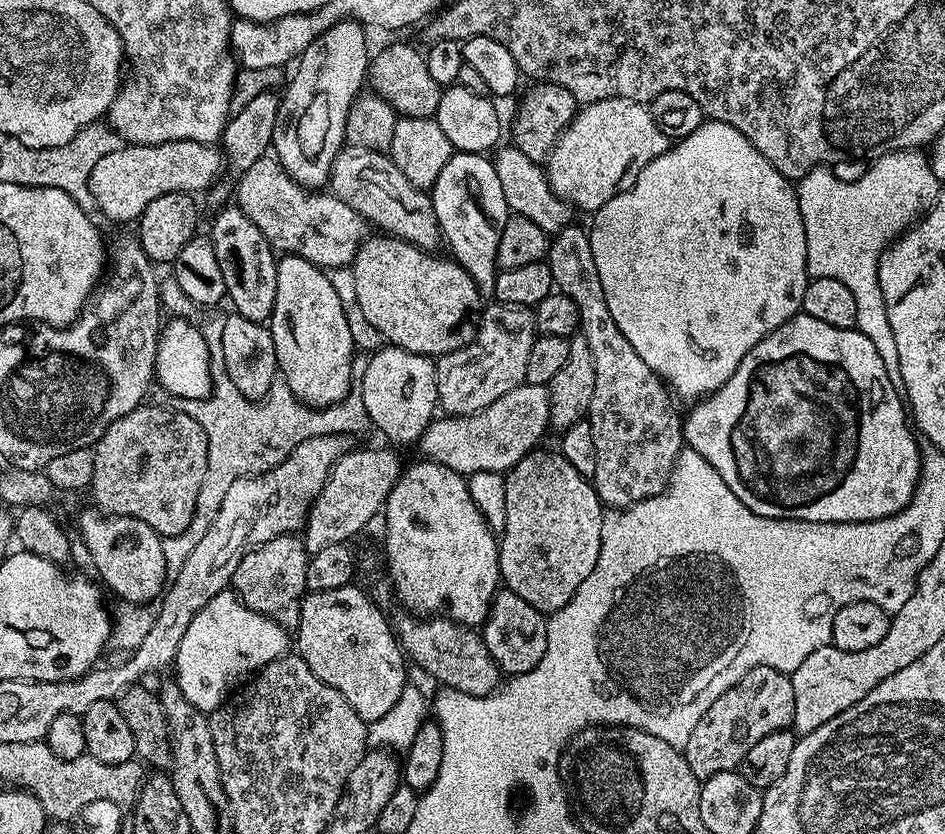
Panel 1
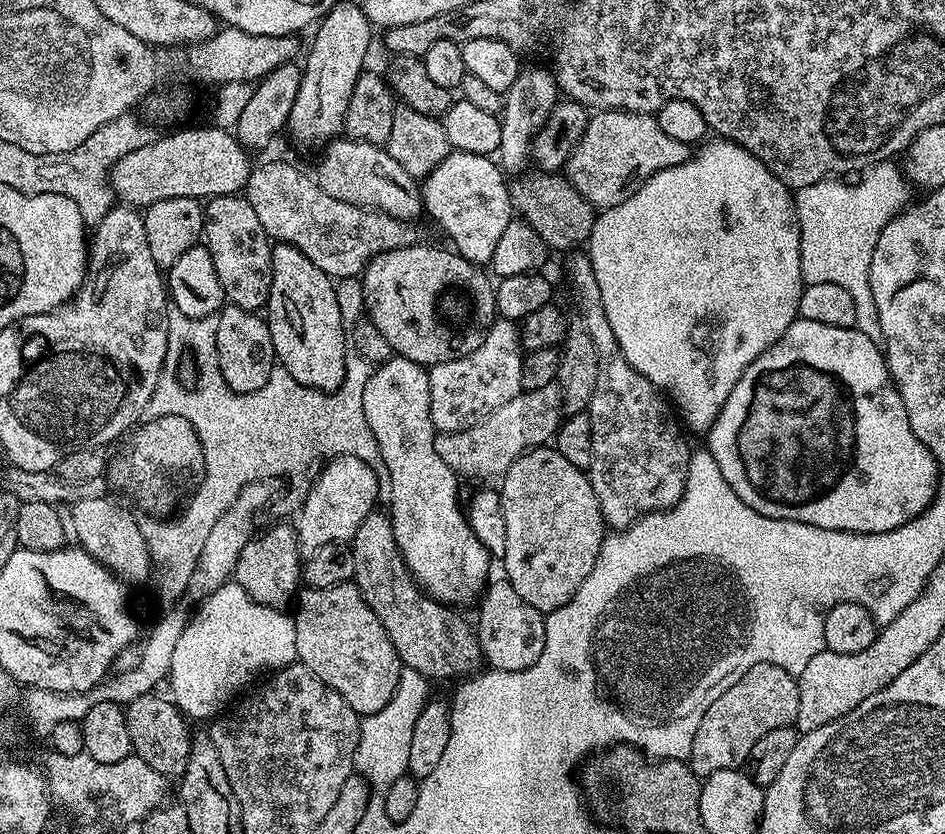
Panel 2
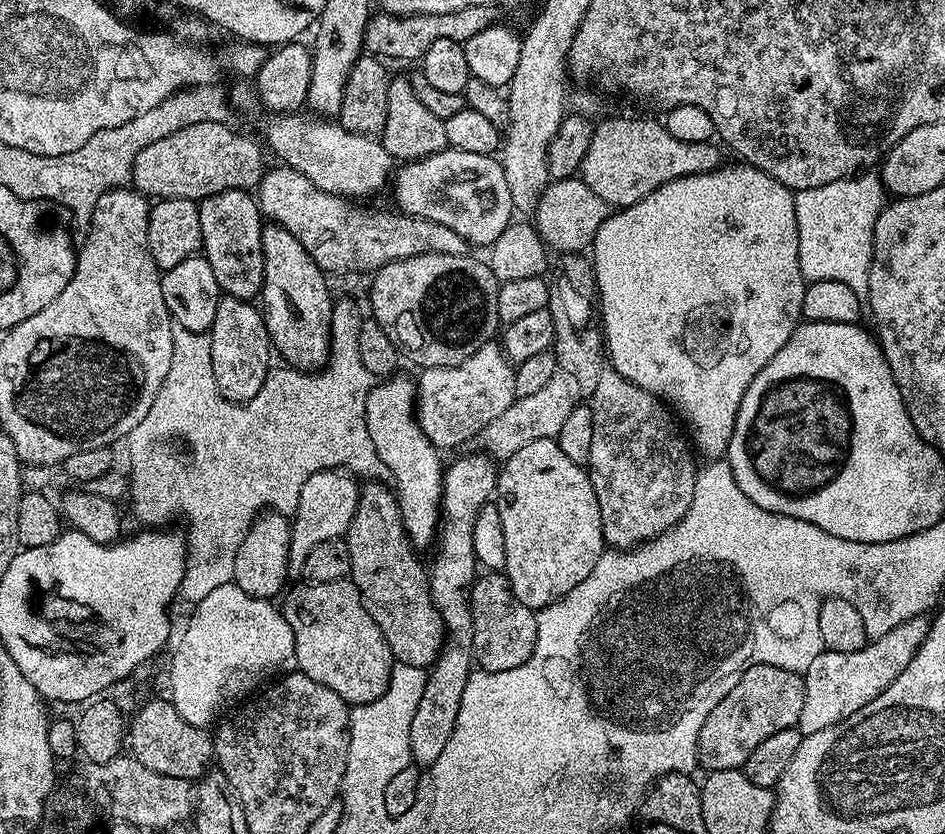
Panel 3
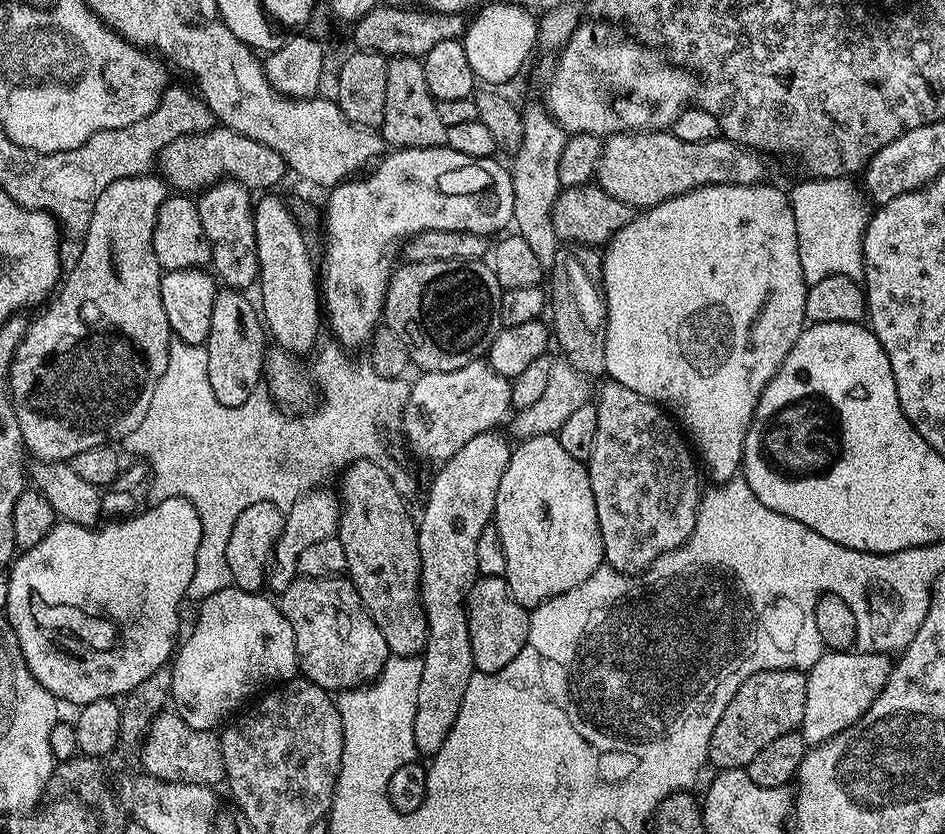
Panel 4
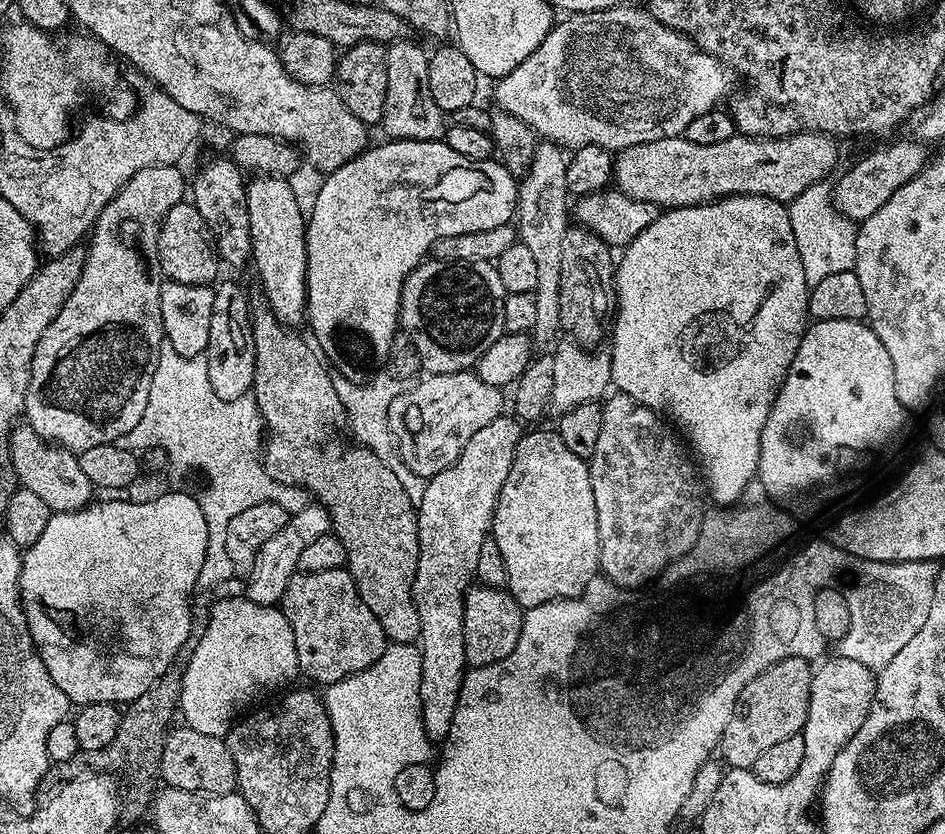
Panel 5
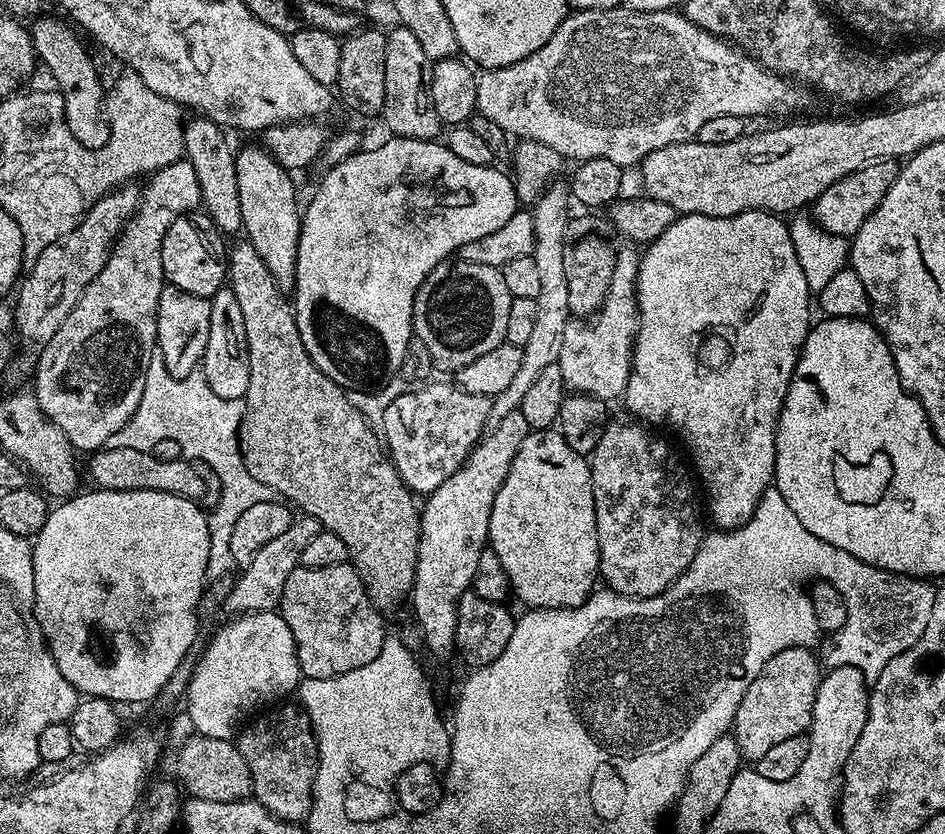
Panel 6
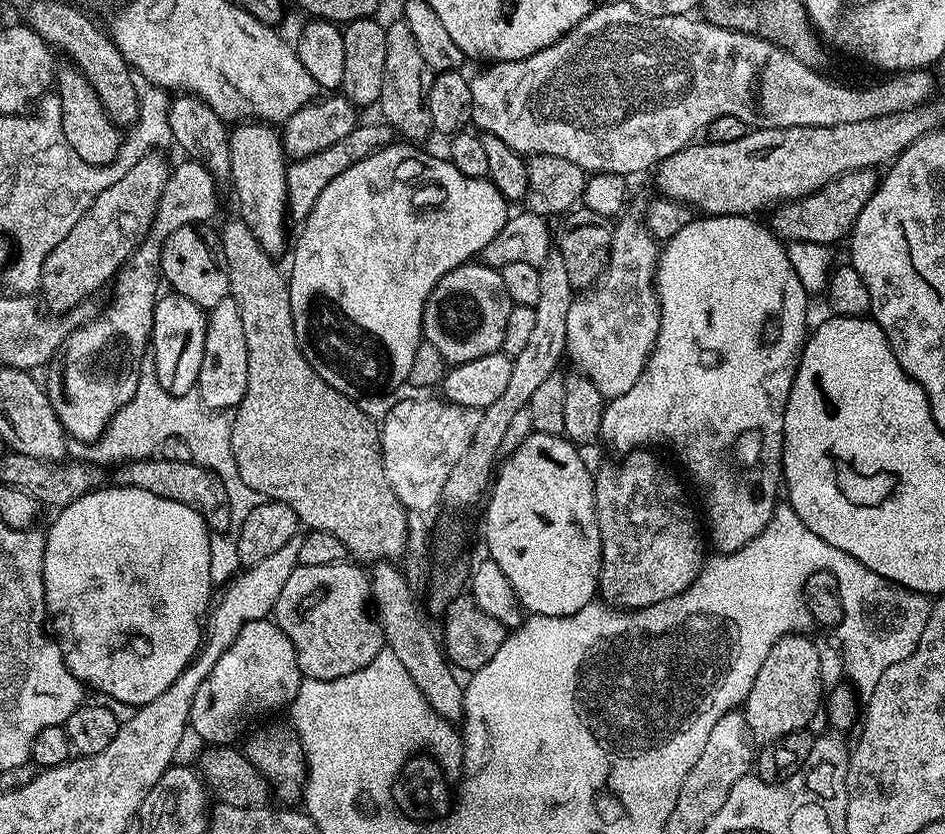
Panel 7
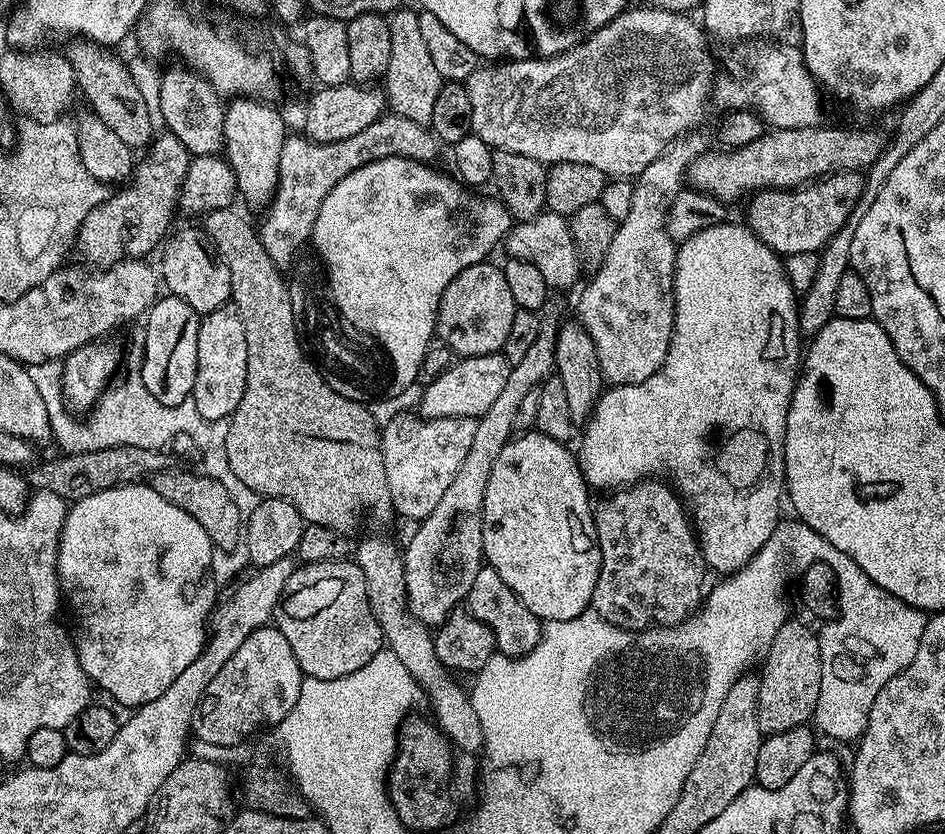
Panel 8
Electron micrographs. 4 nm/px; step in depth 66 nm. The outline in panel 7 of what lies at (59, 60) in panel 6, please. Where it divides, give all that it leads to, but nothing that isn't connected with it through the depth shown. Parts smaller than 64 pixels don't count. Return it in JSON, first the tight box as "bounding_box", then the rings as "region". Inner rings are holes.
{"bounding_box":[54,66,122,166],"region":[[[74,66],[57,67],[54,72],[54,92],[60,102],[60,125],[66,134],[75,154],[87,164],[103,166],[112,163],[118,154],[122,132],[118,125],[108,117],[104,107],[94,94],[94,86]]]}

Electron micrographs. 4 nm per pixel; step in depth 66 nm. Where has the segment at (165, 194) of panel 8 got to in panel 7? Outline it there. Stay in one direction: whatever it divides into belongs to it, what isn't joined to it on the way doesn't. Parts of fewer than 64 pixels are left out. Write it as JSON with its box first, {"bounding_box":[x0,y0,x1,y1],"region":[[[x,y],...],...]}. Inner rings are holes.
{"bounding_box":[40,152,170,308],"region":[[[148,152],[106,190],[74,222],[70,234],[50,250],[40,274],[40,288],[56,292],[56,304],[70,308],[111,281],[130,254],[152,229],[152,219],[170,173],[164,154]]]}

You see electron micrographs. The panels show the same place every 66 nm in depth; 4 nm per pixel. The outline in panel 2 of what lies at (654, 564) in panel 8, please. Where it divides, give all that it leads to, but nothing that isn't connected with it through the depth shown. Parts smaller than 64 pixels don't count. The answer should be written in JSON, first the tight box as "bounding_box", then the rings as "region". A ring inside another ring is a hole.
{"bounding_box":[564,250,690,530],"region":[[[572,250],[565,256],[568,257],[564,260],[564,276],[584,323],[582,331],[590,334],[590,342],[594,342],[598,353],[598,382],[594,382],[594,394],[586,409],[594,442],[594,458],[586,475],[600,503],[605,525],[623,530],[647,512],[673,508],[683,498],[690,447],[684,437],[685,429],[665,393],[626,362],[618,338],[610,330],[602,306],[602,290],[598,290],[598,278],[594,278],[587,251]]]}

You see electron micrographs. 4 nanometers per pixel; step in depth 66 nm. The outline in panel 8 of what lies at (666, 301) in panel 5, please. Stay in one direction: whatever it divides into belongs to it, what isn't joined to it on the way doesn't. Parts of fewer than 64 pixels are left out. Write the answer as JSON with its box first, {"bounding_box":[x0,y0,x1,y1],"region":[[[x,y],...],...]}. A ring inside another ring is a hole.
{"bounding_box":[578,222,802,574],"region":[[[725,222],[722,224],[715,224],[706,230],[702,230],[698,234],[694,234],[691,238],[683,241],[676,249],[676,274],[674,277],[674,299],[676,301],[676,326],[672,333],[672,341],[670,348],[664,359],[664,365],[654,373],[650,378],[646,378],[646,382],[641,384],[622,384],[619,386],[605,387],[604,391],[600,393],[600,397],[596,399],[596,404],[592,408],[592,415],[588,417],[586,423],[583,425],[584,437],[580,440],[580,452],[578,448],[578,459],[580,461],[580,469],[584,475],[584,481],[587,482],[589,489],[596,490],[596,488],[608,488],[607,490],[619,490],[627,488],[631,485],[640,483],[645,478],[663,478],[674,489],[677,496],[686,501],[687,511],[690,513],[690,519],[694,525],[695,535],[700,541],[700,549],[704,555],[704,563],[709,569],[712,568],[716,574],[731,574],[739,570],[742,566],[746,566],[753,558],[754,554],[758,554],[758,550],[762,550],[764,543],[770,538],[770,534],[774,534],[777,524],[781,523],[782,515],[780,516],[780,500],[782,504],[782,497],[786,492],[786,485],[784,483],[784,435],[786,434],[786,414],[790,410],[790,402],[792,401],[792,392],[796,388],[796,381],[802,371],[802,344],[800,348],[800,340],[802,341],[802,333],[800,330],[800,309],[798,307],[798,294],[790,286],[788,275],[784,269],[784,261],[774,250],[770,250],[770,246],[766,246],[766,242],[762,242],[754,233],[752,229],[745,226],[743,223],[731,224]]]}

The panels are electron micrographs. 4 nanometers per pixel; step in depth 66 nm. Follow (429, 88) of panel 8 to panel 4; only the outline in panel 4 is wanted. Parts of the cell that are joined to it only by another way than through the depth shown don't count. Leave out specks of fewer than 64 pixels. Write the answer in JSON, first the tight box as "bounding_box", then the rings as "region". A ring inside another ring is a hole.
{"bounding_box":[379,56,448,148],"region":[[[413,56],[391,57],[387,66],[386,107],[379,132],[385,143],[397,148],[437,148],[448,141],[448,125],[438,115],[429,94],[423,63]]]}

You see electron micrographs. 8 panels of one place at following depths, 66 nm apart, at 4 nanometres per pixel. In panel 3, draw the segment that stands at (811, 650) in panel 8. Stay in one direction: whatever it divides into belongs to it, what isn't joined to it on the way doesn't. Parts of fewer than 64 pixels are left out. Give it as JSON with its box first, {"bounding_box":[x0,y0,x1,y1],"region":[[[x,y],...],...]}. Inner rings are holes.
{"bounding_box":[696,664,804,773],"region":[[[769,664],[750,666],[750,670],[740,675],[740,681],[732,687],[730,694],[710,710],[710,718],[702,722],[696,755],[699,767],[704,768],[705,773],[743,769],[750,754],[754,754],[754,749],[766,742],[770,734],[799,725],[803,701],[804,677],[801,673]]]}

